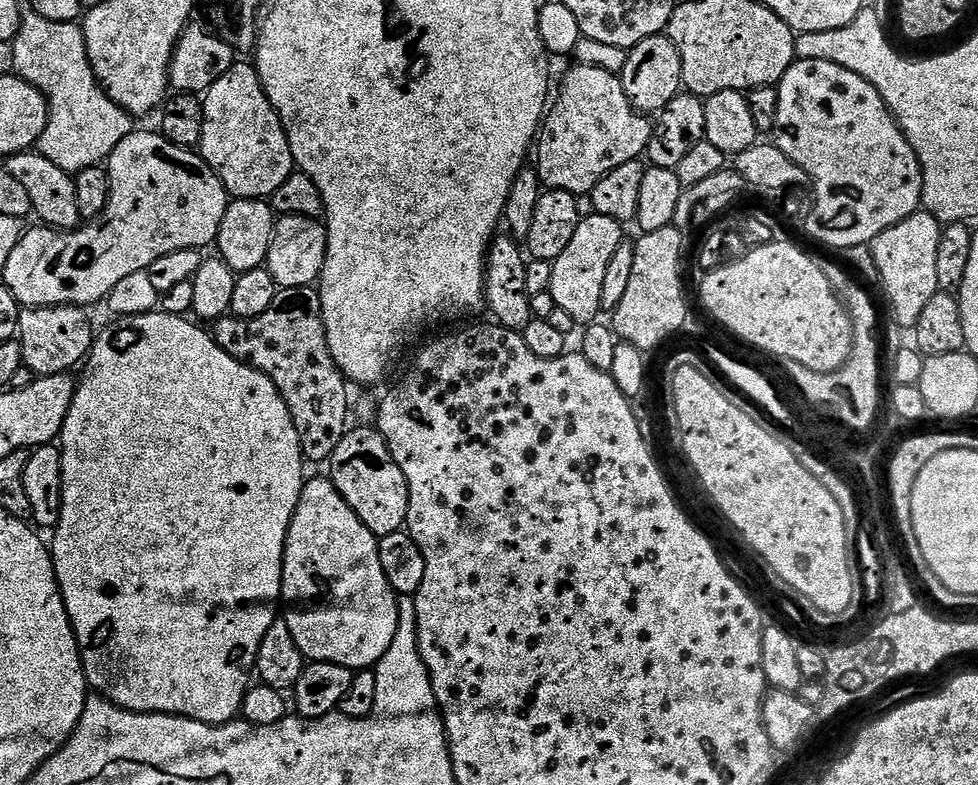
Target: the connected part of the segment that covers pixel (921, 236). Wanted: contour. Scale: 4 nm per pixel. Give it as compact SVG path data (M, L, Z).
M917 210L910 218L882 230L882 234L878 234L878 238L874 238L870 245L880 284L892 307L892 316L908 330L915 329L926 302L930 302L930 298L940 291L937 259L941 231L940 221L926 211Z

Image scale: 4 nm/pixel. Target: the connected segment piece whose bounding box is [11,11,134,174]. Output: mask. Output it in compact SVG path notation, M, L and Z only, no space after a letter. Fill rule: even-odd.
M29 11L11 45L15 75L34 85L48 100L48 125L38 151L54 166L73 174L103 165L118 142L133 132L134 120L100 87L86 50L83 27L79 23L50 22Z

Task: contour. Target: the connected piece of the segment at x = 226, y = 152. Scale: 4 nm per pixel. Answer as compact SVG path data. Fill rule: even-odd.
M234 62L214 86L203 93L204 121L198 155L218 174L232 200L270 198L292 177L296 163L286 130L251 63Z

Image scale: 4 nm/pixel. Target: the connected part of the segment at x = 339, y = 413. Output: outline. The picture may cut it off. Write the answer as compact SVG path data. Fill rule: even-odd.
M315 287L282 288L277 291L274 302L266 314L258 314L258 318L238 318L231 314L211 325L212 336L238 362L249 364L266 374L278 386L286 402L290 414L294 418L294 426L298 430L298 438L302 442L305 461L331 461L334 450L338 450L338 442L350 431L350 400L348 404L349 381L344 379L340 368L330 354L330 346L326 342L326 326L322 322L322 302L319 291Z

